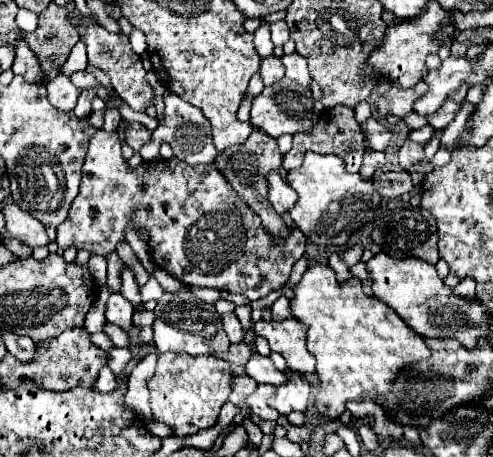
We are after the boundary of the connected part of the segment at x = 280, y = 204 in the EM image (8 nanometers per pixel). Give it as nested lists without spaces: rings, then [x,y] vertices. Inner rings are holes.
[[[271,172],[267,176],[267,186],[269,186],[269,202],[273,204],[277,214],[285,214],[297,200],[295,190],[291,190],[291,186],[285,184],[279,172]]]

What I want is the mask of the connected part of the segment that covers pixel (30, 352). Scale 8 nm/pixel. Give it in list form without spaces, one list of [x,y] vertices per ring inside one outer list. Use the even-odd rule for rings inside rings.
[[[3,334],[5,338],[5,346],[9,350],[9,354],[13,354],[19,362],[27,364],[35,358],[35,342],[31,342],[31,338],[27,336],[15,336],[15,334]]]

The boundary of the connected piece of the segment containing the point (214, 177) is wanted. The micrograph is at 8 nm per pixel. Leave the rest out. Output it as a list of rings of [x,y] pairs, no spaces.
[[[97,130],[89,140],[81,192],[73,200],[67,220],[57,226],[59,248],[77,246],[107,256],[123,240],[127,222],[149,230],[149,250],[155,264],[177,280],[191,286],[239,292],[249,300],[259,300],[283,288],[293,264],[305,252],[305,238],[297,226],[289,226],[291,234],[275,242],[259,216],[235,194],[213,164],[189,166],[173,158],[141,162],[135,170],[127,170],[117,134]]]

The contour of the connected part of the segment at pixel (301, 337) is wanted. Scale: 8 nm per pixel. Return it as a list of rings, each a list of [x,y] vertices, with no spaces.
[[[287,318],[281,322],[255,322],[255,334],[269,342],[269,348],[277,348],[279,354],[287,362],[287,370],[297,374],[313,374],[315,372],[315,356],[309,354],[305,348],[305,326],[295,320]]]

